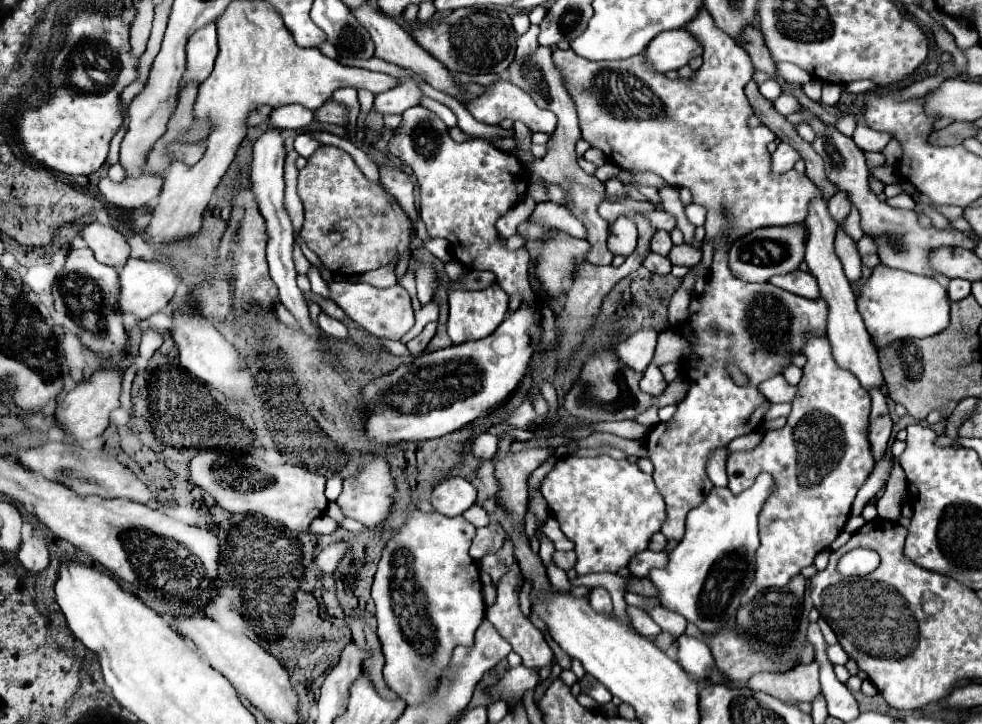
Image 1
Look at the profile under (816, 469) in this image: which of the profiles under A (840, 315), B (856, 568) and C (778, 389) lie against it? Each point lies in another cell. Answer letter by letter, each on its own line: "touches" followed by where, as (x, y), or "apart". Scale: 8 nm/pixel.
A: touches (844, 368)
B: apart
C: touches (796, 394)

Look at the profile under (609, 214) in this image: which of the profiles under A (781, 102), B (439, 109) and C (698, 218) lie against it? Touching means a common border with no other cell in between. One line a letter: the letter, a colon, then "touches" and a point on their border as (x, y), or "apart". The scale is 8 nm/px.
A: apart
B: apart
C: apart

